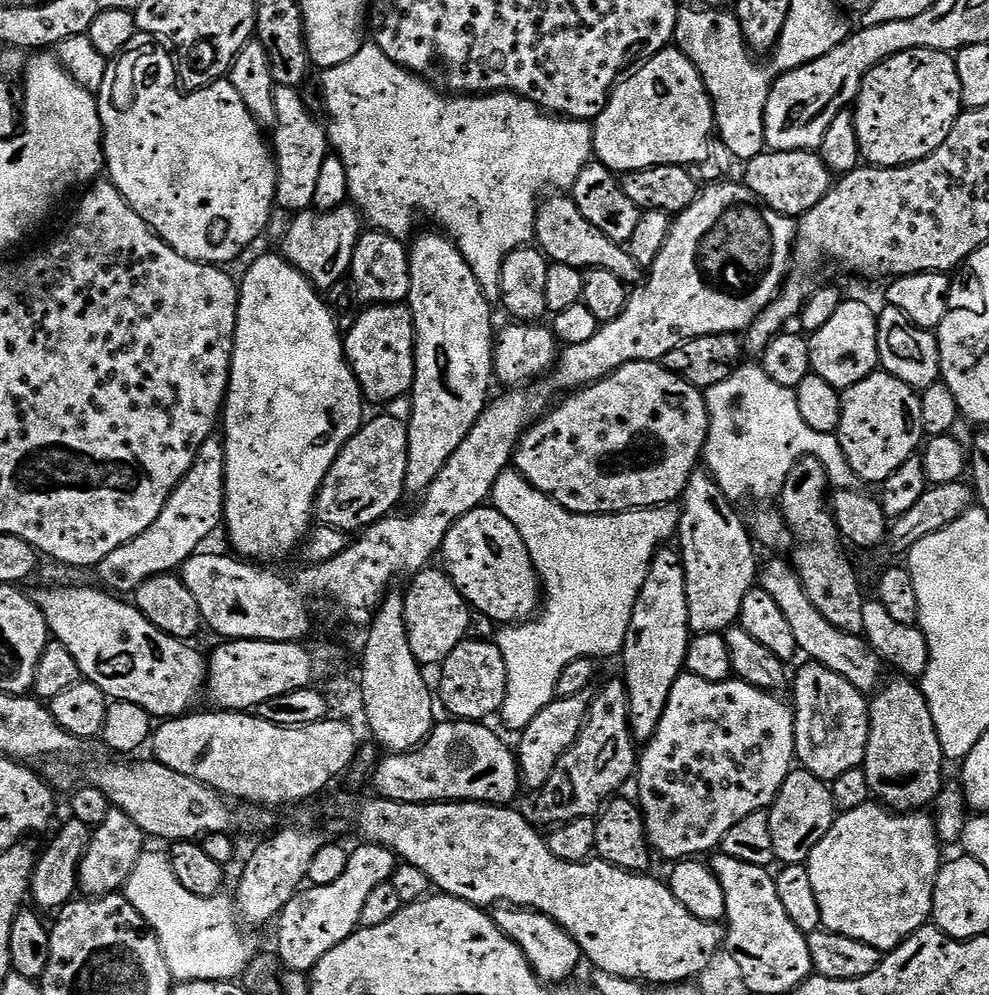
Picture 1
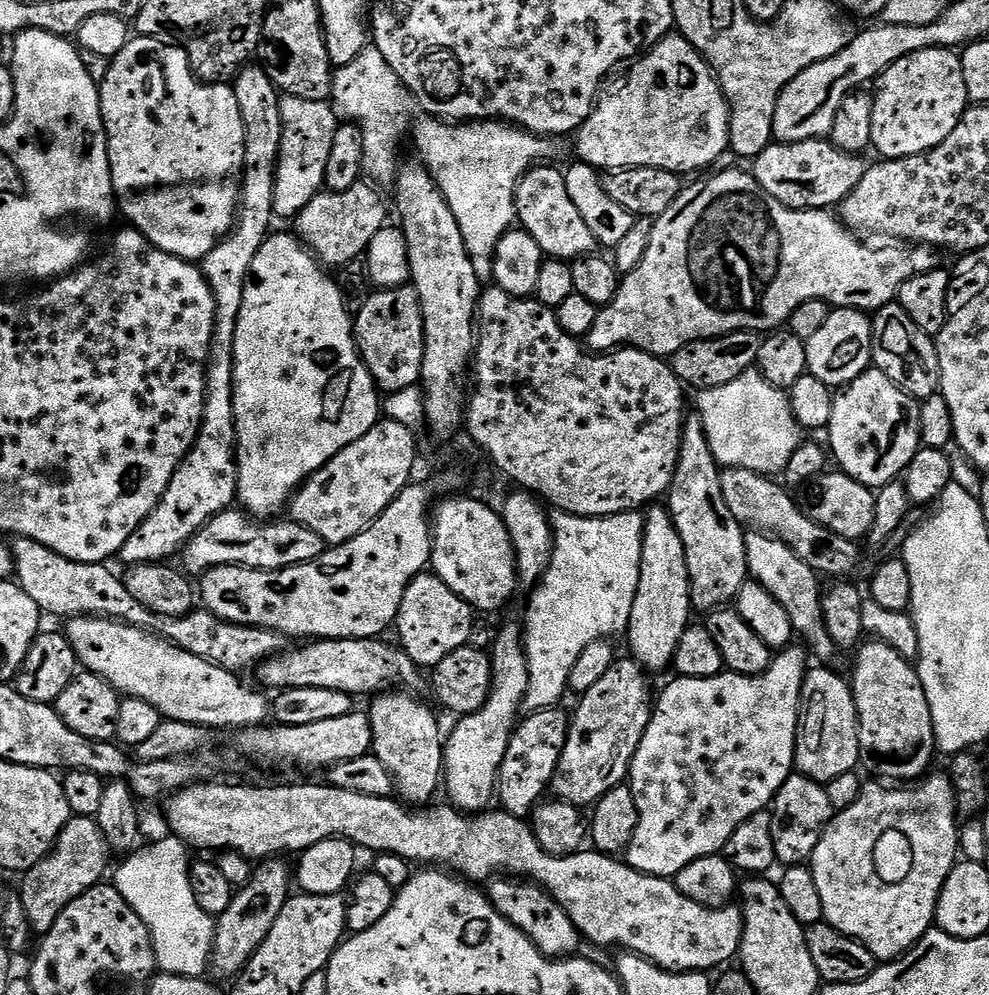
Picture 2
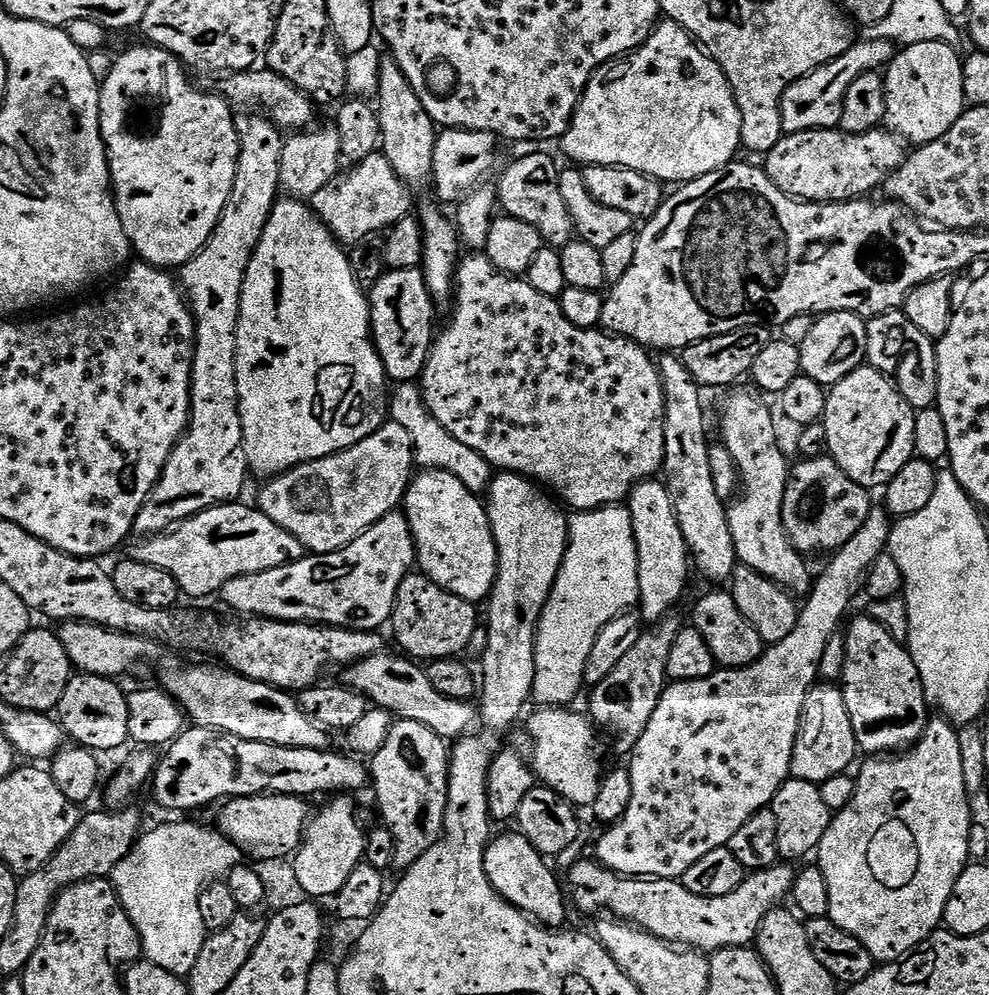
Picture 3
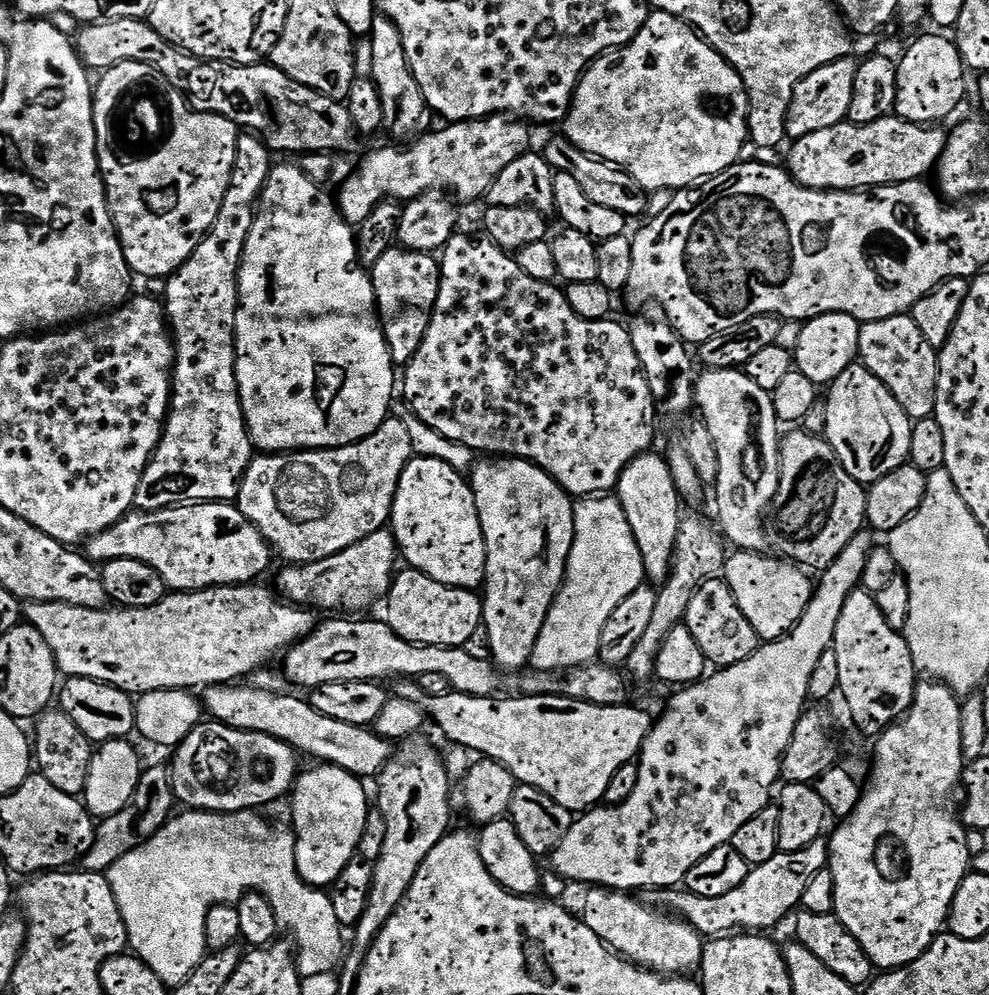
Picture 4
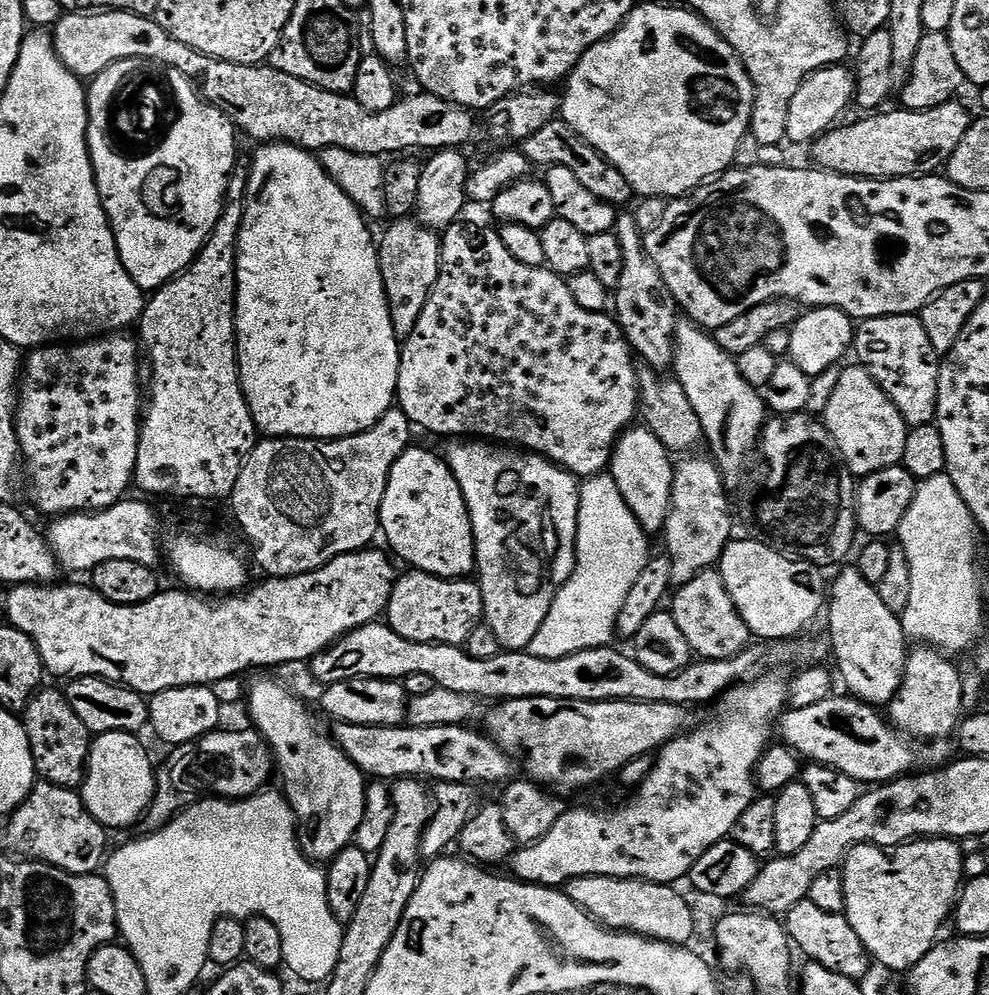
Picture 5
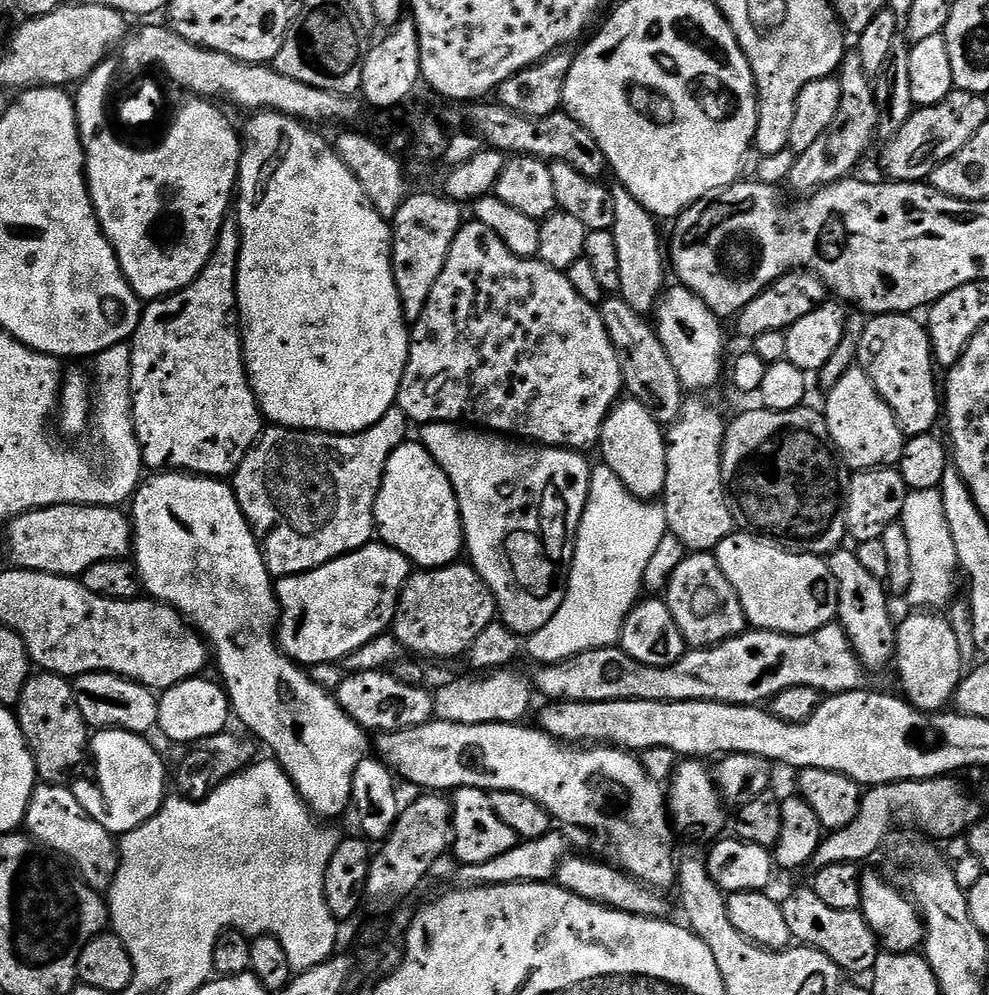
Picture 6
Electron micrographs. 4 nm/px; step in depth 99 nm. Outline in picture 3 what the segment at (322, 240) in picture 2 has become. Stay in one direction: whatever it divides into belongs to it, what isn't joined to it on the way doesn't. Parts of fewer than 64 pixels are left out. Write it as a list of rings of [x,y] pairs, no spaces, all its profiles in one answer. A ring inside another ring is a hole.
[[[377,154],[366,158],[362,163],[349,167],[336,175],[333,180],[322,190],[317,192],[310,199],[310,207],[315,212],[323,224],[332,231],[332,237],[341,245],[353,246],[363,244],[375,232],[383,233],[392,227],[398,221],[405,219],[409,215],[408,212],[412,208],[412,196],[409,185],[398,178],[398,174],[394,174],[394,170],[390,166],[390,162],[382,154]]]

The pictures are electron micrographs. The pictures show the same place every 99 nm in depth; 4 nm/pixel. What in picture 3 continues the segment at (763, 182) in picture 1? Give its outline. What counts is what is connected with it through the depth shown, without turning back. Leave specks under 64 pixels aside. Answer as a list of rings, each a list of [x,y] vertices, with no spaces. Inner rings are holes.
[[[839,127],[815,128],[809,132],[790,132],[781,136],[778,146],[770,150],[765,158],[764,173],[782,190],[782,194],[796,200],[806,200],[818,204],[843,204],[846,200],[859,200],[872,194],[876,187],[883,185],[893,172],[897,172],[906,159],[905,141],[893,136],[887,130],[877,130],[866,134],[841,132]]]

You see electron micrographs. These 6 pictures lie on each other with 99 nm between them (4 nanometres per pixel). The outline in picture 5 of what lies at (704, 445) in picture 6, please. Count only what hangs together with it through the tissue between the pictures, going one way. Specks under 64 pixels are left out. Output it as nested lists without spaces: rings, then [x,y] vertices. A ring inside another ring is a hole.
[[[692,454],[675,465],[672,473],[672,505],[664,523],[662,539],[672,567],[672,583],[679,586],[719,565],[726,546],[733,539],[729,489],[715,460]]]

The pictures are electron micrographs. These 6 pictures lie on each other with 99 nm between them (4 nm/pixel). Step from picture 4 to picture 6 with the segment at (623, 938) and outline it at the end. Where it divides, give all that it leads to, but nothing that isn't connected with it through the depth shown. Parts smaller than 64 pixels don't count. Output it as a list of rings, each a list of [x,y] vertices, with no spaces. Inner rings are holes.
[[[575,854],[565,856],[556,866],[555,884],[578,898],[595,904],[603,904],[605,908],[617,908],[619,912],[653,918],[664,918],[669,915],[668,904],[660,897],[663,895],[659,891],[649,888],[647,884],[641,884],[639,880],[633,880],[632,877],[606,862],[596,858],[591,859],[583,860]]]

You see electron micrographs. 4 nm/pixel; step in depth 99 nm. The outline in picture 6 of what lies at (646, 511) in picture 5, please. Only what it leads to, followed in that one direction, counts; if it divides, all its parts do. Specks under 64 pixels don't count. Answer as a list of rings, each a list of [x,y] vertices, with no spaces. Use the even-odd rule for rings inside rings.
[[[631,398],[621,399],[602,426],[598,441],[599,448],[601,454],[604,455],[601,456],[603,463],[608,464],[610,470],[618,474],[618,478],[622,478],[630,494],[634,494],[639,500],[652,502],[663,493],[666,486],[666,450],[668,449],[666,432],[662,425],[654,422],[654,418],[650,418],[650,410],[646,410],[646,406],[642,406],[637,400]]]

